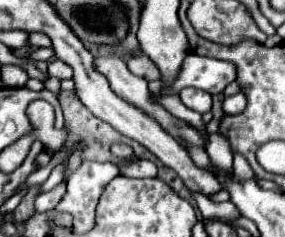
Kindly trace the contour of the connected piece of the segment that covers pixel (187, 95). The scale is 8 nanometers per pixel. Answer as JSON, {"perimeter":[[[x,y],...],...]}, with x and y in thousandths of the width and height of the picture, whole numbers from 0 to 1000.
{"perimeter":[[[663,367],[663,376],[642,376],[642,384],[628,392],[628,409],[635,409],[635,426],[642,426],[663,460],[677,460],[677,468],[691,468],[691,477],[726,477],[726,468],[740,468],[740,401],[719,392],[719,384],[698,384],[698,376]]]}

